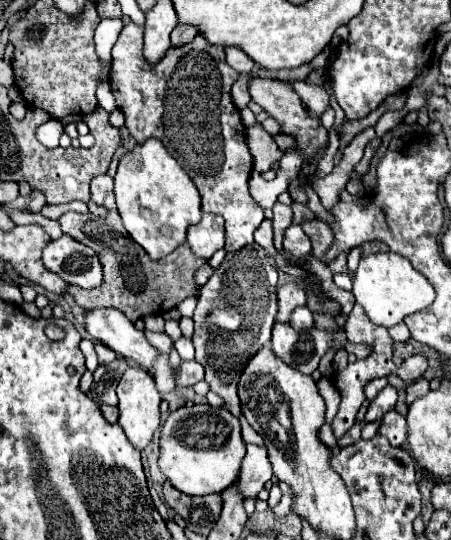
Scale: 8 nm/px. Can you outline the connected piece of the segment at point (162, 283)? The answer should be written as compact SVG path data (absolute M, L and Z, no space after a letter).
M102 174L96 176L90 184L92 190L92 200L98 206L104 206L108 210L106 218L94 216L90 212L86 214L76 214L76 212L66 212L60 218L62 232L76 238L78 242L90 246L96 250L102 268L104 268L104 282L100 288L94 290L82 290L76 286L68 286L70 296L76 300L78 306L84 310L88 308L118 308L128 316L130 322L136 322L138 318L146 314L164 314L172 308L176 308L184 298L194 296L198 298L198 286L194 284L194 272L206 264L206 260L196 260L192 256L192 250L188 244L182 244L176 248L172 254L168 254L162 260L150 260L148 254L130 238L130 234L122 228L122 220L118 216L116 204L114 204L114 192L112 192L112 176Z

